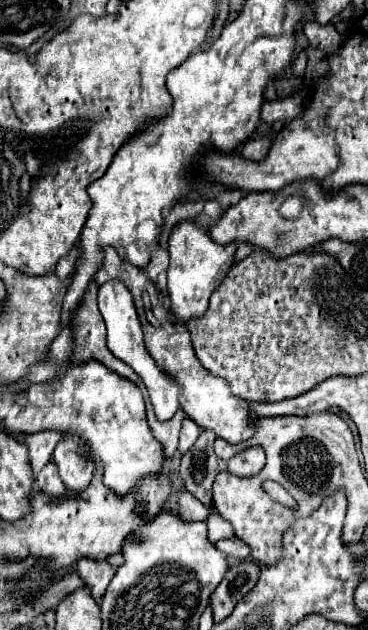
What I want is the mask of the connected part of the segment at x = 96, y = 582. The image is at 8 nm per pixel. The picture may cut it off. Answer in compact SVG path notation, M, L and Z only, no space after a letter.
M78 561L76 569L82 581L90 587L92 597L100 601L110 579L114 577L114 569L106 561Z

